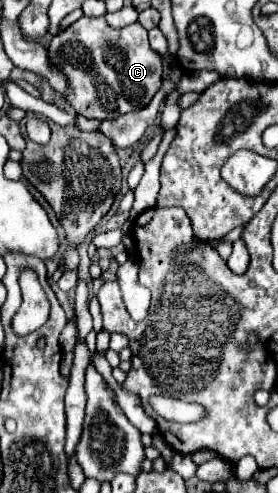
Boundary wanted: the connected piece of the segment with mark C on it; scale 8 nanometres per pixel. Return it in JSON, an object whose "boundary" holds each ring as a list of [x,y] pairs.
{"boundary":[[[81,16],[67,26],[67,30],[53,36],[47,58],[67,78],[65,100],[85,118],[113,120],[121,114],[145,108],[163,78],[161,56],[151,50],[147,30],[139,22],[125,28],[111,28],[105,18]]]}

